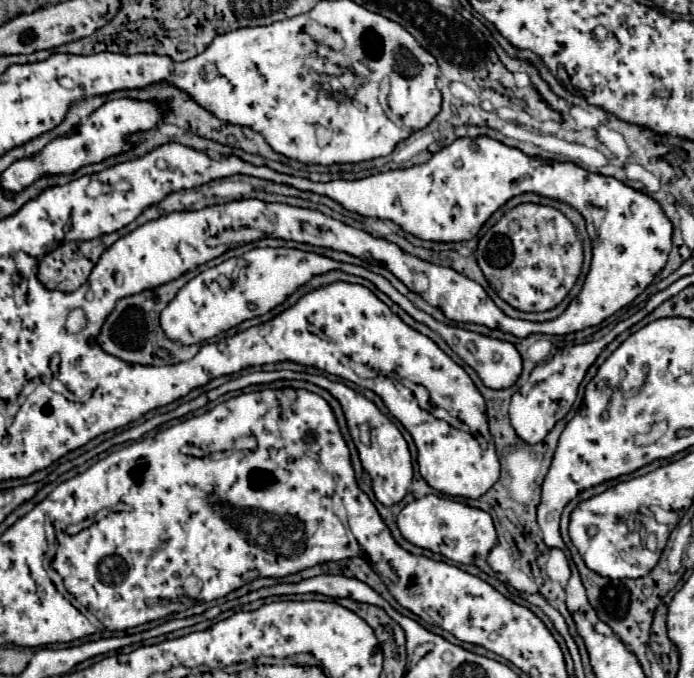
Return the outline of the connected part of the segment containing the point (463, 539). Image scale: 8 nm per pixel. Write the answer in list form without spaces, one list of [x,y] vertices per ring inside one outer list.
[[[426,495],[408,503],[398,515],[398,529],[410,543],[422,549],[430,549],[432,553],[440,553],[456,563],[475,565],[488,575],[496,575],[488,565],[486,557],[492,547],[498,545],[496,529],[492,517],[476,507],[466,503],[458,503],[452,499],[444,499],[438,495]]]

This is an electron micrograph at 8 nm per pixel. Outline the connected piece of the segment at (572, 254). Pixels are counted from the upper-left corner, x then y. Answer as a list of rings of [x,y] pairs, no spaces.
[[[524,203],[504,213],[504,217],[486,231],[476,249],[476,261],[490,287],[518,311],[554,309],[574,287],[583,265],[583,246],[574,225],[554,207]]]

